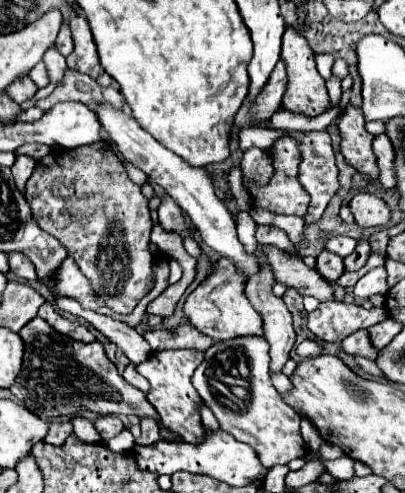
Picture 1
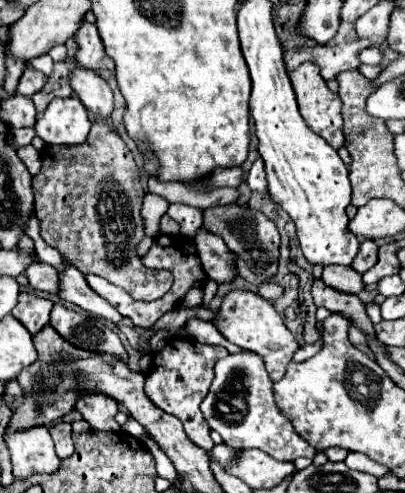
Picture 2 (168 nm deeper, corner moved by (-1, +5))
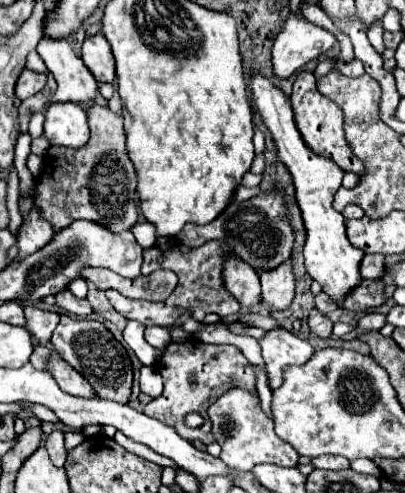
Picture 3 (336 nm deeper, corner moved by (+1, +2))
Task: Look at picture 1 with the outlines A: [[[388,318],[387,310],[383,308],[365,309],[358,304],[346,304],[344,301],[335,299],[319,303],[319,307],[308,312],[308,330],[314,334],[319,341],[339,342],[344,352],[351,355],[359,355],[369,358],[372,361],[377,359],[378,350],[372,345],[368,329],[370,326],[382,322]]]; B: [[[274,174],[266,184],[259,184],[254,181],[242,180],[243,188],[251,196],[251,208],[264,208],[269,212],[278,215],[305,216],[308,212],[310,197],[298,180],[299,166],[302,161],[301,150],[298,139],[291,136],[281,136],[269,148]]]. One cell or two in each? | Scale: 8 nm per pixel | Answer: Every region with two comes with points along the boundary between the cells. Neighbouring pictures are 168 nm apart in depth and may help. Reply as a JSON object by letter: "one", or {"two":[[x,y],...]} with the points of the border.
{"A":{"two":[[367,329],[357,329],[339,342]]},"B":"one"}

